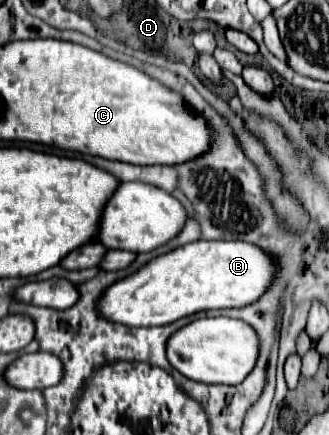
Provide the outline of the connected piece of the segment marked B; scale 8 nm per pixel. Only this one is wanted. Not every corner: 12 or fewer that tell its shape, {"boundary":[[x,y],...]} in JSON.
{"boundary":[[245,241],[151,259],[99,301],[105,319],[169,325],[255,303],[277,259]]}

